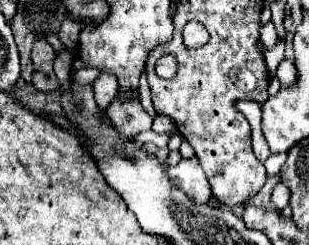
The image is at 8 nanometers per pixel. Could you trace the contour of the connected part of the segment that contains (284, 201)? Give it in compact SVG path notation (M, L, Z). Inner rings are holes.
M279 183L275 189L273 189L273 195L271 195L271 203L275 209L285 209L289 205L289 197L291 197L291 191L285 183Z

